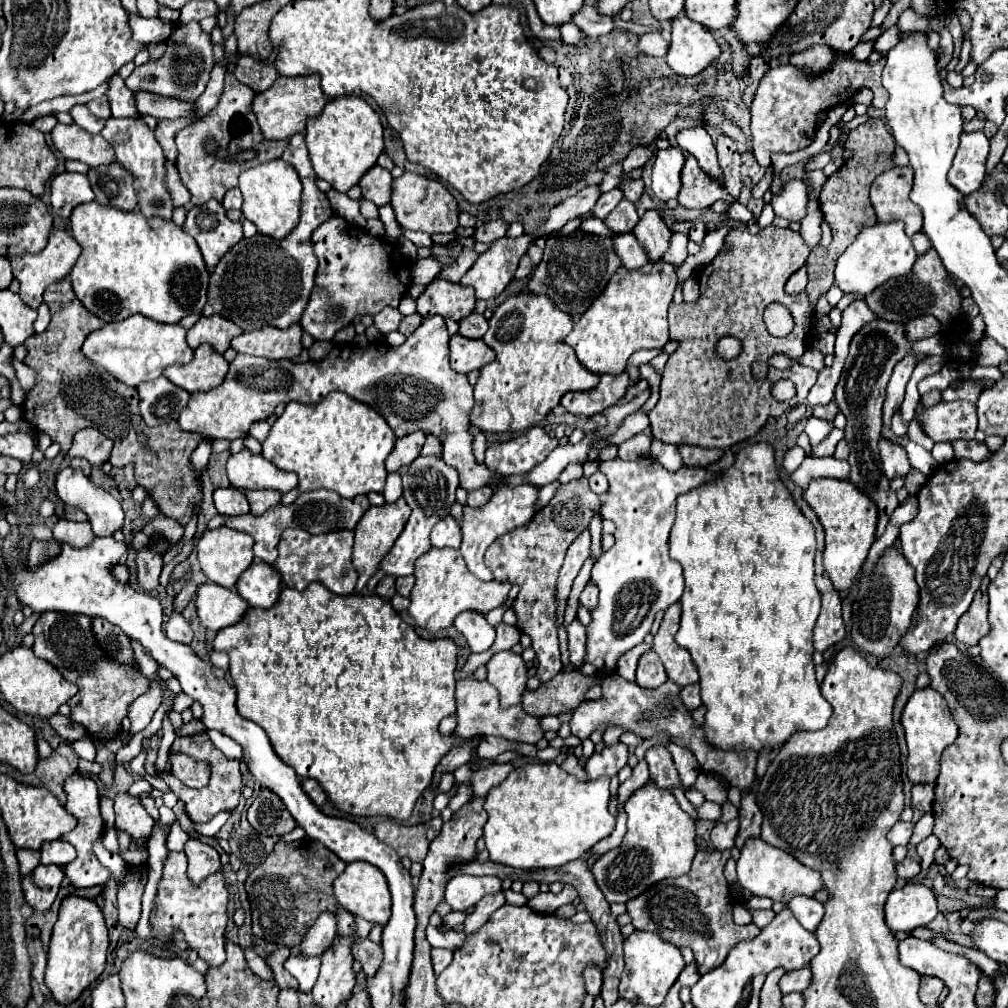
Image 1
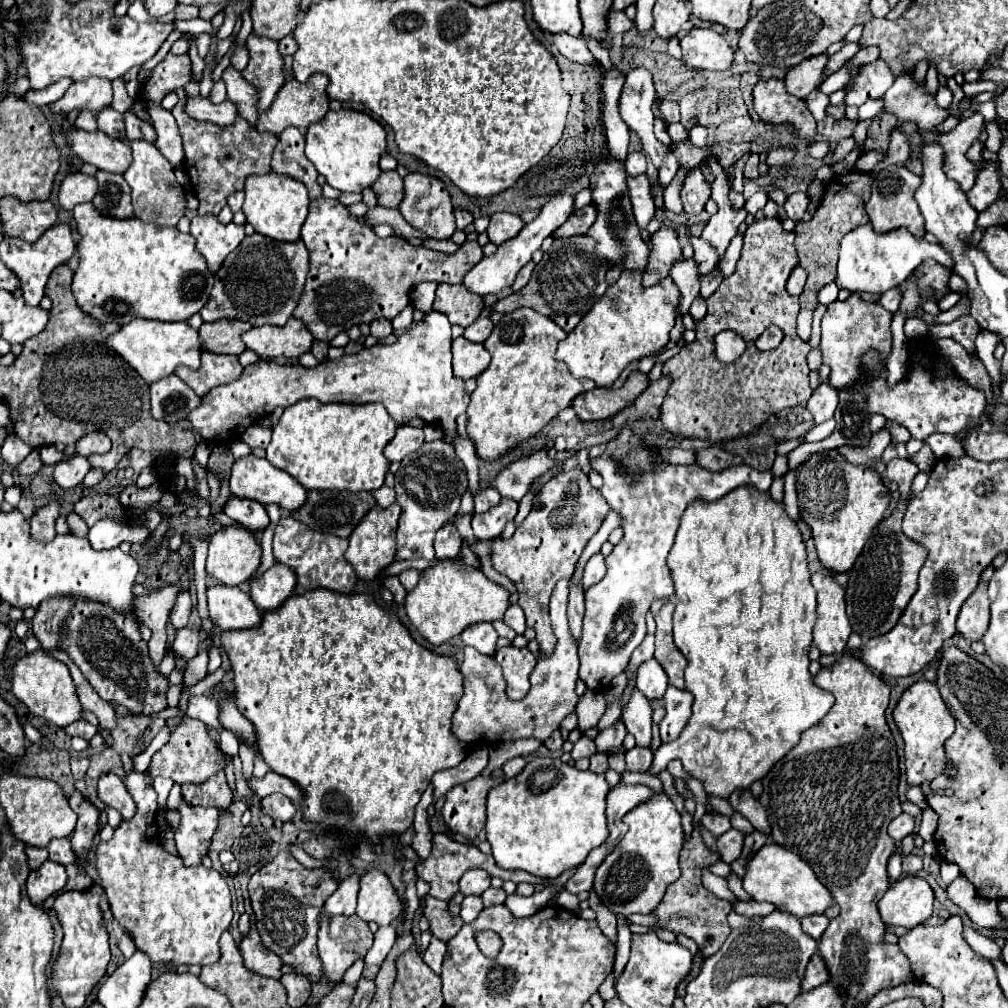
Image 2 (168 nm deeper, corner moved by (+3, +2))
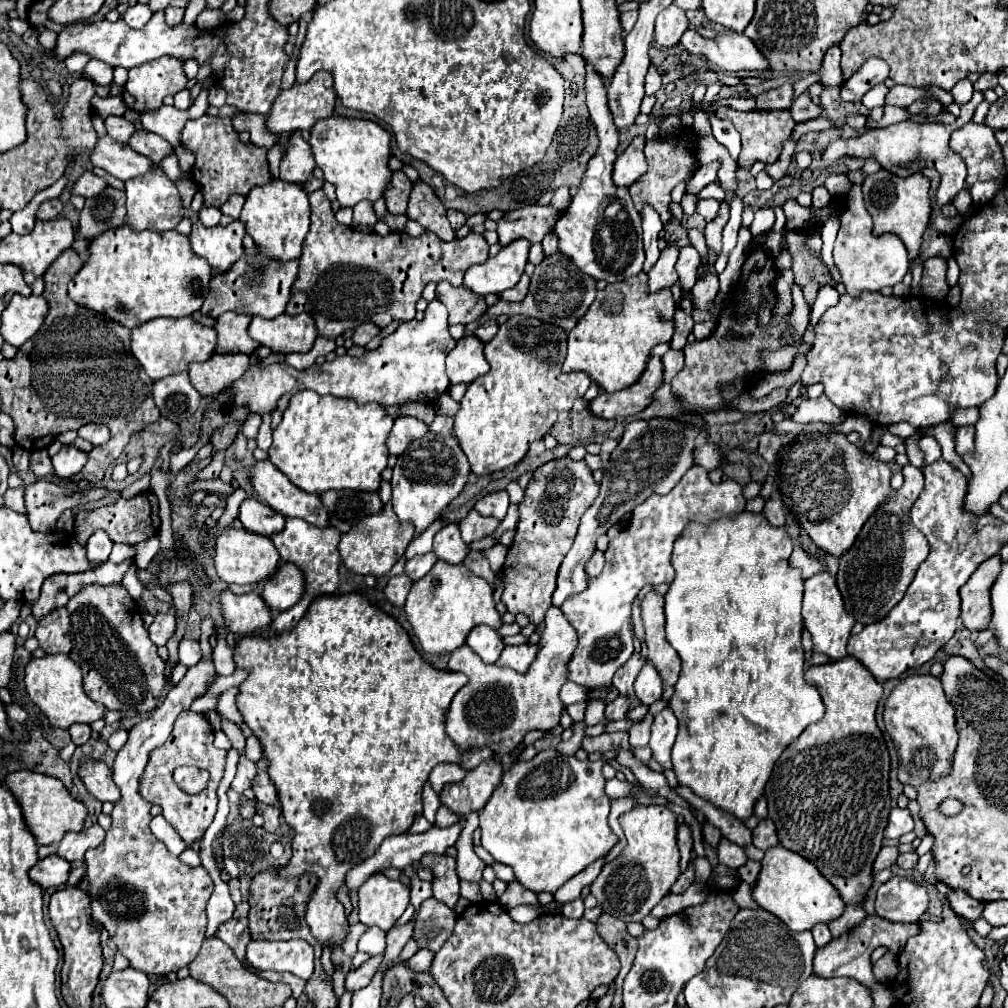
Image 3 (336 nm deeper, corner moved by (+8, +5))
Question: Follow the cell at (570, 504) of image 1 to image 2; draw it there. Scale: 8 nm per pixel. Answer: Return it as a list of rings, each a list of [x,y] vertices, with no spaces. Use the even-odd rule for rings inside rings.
[[[573,469],[569,473],[559,473],[541,487],[531,513],[517,527],[513,537],[495,537],[491,541],[493,569],[517,585],[519,607],[525,611],[527,627],[535,629],[543,655],[551,655],[557,643],[549,621],[549,601],[553,587],[561,577],[573,575],[573,567],[583,547],[597,533],[607,513],[609,505],[601,491],[591,487],[587,475],[581,469]]]

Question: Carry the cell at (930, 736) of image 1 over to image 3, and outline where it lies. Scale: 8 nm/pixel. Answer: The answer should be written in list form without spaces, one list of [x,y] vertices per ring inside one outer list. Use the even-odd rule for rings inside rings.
[[[932,674],[906,676],[884,704],[884,728],[900,754],[898,780],[902,784],[916,788],[924,782],[936,782],[950,774],[958,732],[954,710],[942,690],[940,678]]]

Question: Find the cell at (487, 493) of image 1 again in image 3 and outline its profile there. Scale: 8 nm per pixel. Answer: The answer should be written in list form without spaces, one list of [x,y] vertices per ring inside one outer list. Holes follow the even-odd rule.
[[[494,492],[494,494],[488,494],[482,500],[478,500],[474,508],[482,516],[494,516],[498,520],[504,520],[508,506],[510,506],[508,494],[506,492]]]

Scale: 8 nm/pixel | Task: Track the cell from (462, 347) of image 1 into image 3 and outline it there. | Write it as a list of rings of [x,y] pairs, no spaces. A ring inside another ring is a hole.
[[[464,336],[446,358],[446,374],[450,384],[470,384],[478,376],[488,374],[490,366],[484,358],[484,344],[476,336]]]

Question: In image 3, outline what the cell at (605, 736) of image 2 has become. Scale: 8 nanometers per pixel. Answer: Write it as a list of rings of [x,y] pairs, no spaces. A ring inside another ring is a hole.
[[[618,694],[612,702],[606,704],[606,718],[608,720],[622,720],[630,708],[630,698],[626,694]]]

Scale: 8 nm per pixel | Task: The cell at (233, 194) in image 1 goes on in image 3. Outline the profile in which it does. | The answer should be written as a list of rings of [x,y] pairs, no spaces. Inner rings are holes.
[[[234,194],[232,198],[228,198],[228,202],[226,202],[226,204],[222,204],[222,206],[220,206],[220,210],[222,210],[222,214],[226,214],[226,216],[230,216],[230,218],[234,218],[234,220],[236,220],[236,218],[240,216],[242,204],[244,204],[244,196]]]

